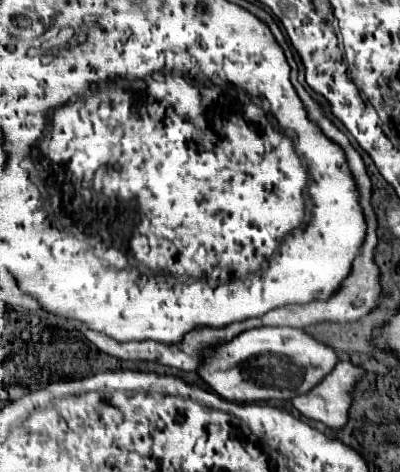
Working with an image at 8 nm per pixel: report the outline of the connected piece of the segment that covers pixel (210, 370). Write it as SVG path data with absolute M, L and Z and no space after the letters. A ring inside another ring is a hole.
M253 328L235 336L229 344L207 352L199 376L223 398L233 402L259 400L291 400L309 392L335 368L339 356L335 350L299 328Z

